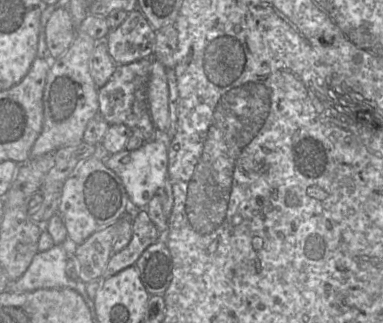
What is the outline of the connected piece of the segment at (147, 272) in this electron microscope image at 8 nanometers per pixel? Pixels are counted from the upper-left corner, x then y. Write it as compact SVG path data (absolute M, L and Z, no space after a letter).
M165 238L148 246L135 263L150 295L163 296L172 280L173 264Z

